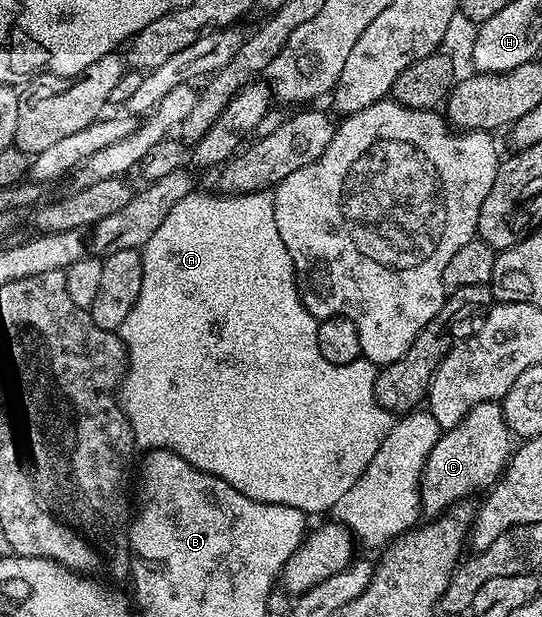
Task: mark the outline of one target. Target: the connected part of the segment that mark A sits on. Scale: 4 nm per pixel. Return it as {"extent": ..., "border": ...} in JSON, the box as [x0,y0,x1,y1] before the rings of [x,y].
{"extent":[119,191,394,515],"border":[[[194,191],[188,193],[183,199],[179,199],[179,203],[175,203],[175,207],[171,207],[171,211],[167,211],[167,219],[163,219],[163,223],[159,223],[155,235],[151,235],[151,239],[147,239],[147,243],[140,246],[141,262],[143,263],[143,287],[139,289],[139,299],[135,301],[135,307],[131,309],[131,315],[127,315],[127,319],[121,324],[119,330],[119,336],[125,342],[125,352],[127,354],[127,368],[119,386],[119,399],[125,412],[125,418],[131,423],[134,442],[140,448],[142,445],[142,450],[170,449],[175,451],[199,471],[210,473],[227,483],[231,483],[231,487],[235,487],[235,491],[243,491],[243,495],[247,495],[259,503],[275,503],[283,507],[295,507],[300,513],[306,515],[312,515],[312,513],[328,514],[335,507],[335,503],[339,503],[342,495],[347,491],[351,491],[351,487],[355,487],[355,479],[359,479],[359,475],[363,475],[363,471],[367,471],[367,463],[371,463],[371,459],[375,459],[375,451],[379,451],[379,443],[383,443],[383,439],[387,439],[387,435],[393,426],[394,414],[387,412],[375,399],[375,381],[379,372],[378,366],[372,365],[364,359],[358,359],[346,365],[336,365],[335,363],[327,363],[327,359],[323,359],[323,355],[319,355],[318,318],[309,314],[307,307],[301,302],[299,281],[295,276],[293,260],[283,243],[283,235],[279,235],[279,227],[275,227],[275,207],[273,206],[272,192],[235,193],[232,195],[214,193]]]}

